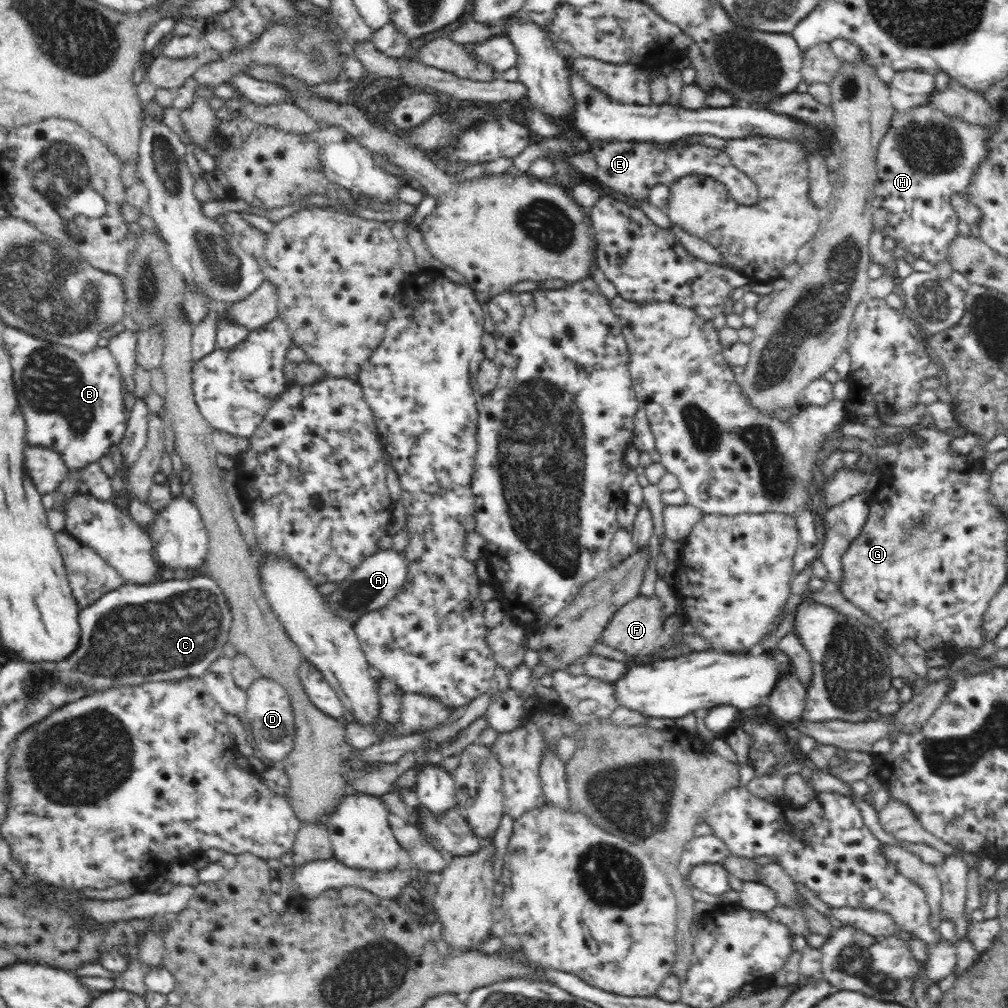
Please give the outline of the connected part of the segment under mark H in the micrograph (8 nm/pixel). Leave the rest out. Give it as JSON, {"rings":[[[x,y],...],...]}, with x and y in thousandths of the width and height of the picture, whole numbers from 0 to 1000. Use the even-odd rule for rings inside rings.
{"rings":[[[906,104],[898,109],[889,109],[885,124],[879,130],[878,136],[875,137],[872,143],[872,148],[870,151],[870,163],[871,163],[871,188],[873,188],[873,204],[875,207],[881,209],[881,220],[873,227],[876,235],[884,235],[889,239],[891,244],[898,248],[898,250],[903,250],[908,256],[915,256],[915,258],[920,258],[923,262],[928,263],[935,258],[940,257],[940,247],[941,243],[951,234],[950,229],[950,212],[948,208],[944,205],[943,195],[952,191],[954,193],[959,193],[965,181],[965,176],[967,175],[967,170],[971,167],[970,161],[974,161],[974,157],[978,157],[978,141],[982,137],[984,130],[980,126],[974,126],[972,124],[964,124],[958,120],[954,120],[952,116],[938,116],[938,113],[931,108],[927,108],[925,104]]]}

